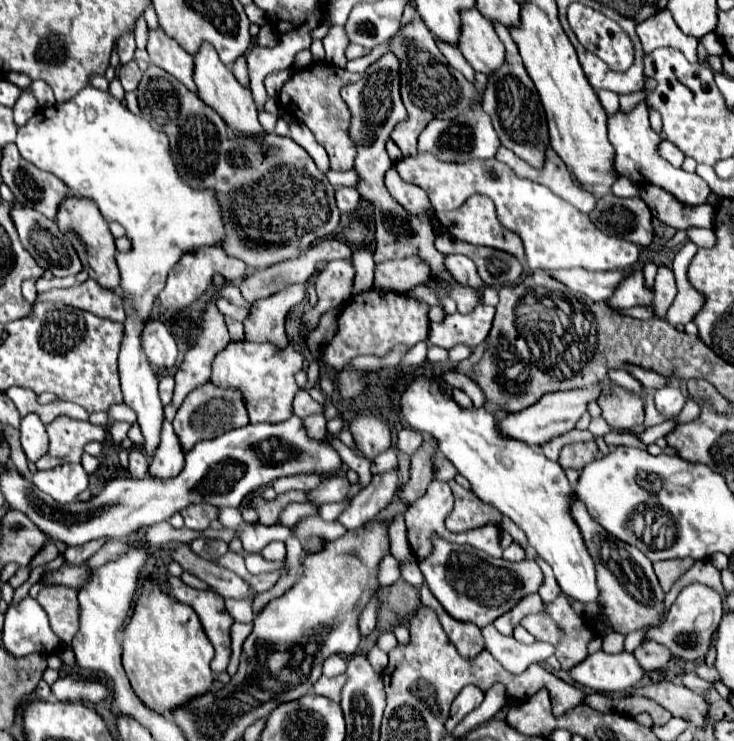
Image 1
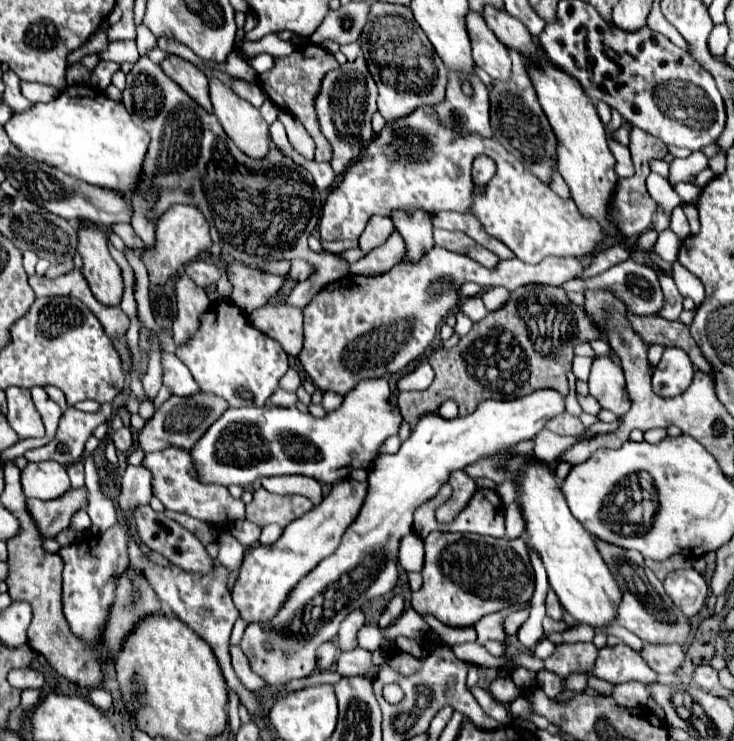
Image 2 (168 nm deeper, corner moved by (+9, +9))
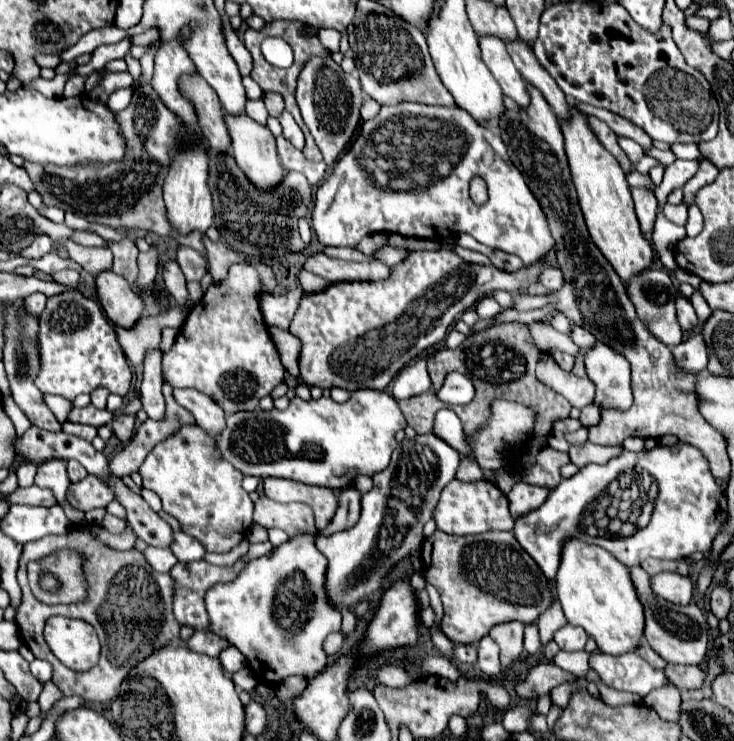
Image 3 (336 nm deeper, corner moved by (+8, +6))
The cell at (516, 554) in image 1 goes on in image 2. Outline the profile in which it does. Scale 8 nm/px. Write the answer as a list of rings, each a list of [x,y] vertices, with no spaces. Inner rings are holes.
[[[514,501],[506,507],[506,537],[514,539],[520,537],[524,531],[526,531],[526,521],[522,515],[522,507],[518,501]]]

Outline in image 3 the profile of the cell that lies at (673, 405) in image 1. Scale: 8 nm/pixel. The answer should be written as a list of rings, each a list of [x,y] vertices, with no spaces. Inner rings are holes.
[[[695,334],[689,340],[677,344],[673,348],[673,356],[675,356],[675,366],[683,368],[685,372],[695,374],[707,368],[707,348],[701,334]]]

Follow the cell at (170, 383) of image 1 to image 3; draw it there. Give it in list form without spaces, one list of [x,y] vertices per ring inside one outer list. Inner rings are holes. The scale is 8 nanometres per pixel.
[[[247,264],[231,266],[227,280],[209,286],[205,296],[189,312],[173,348],[163,354],[163,382],[169,386],[197,388],[199,392],[215,400],[225,410],[225,414],[255,410],[259,406],[259,400],[271,394],[271,390],[285,380],[285,368],[279,360],[275,344],[271,342],[271,336],[267,334],[267,326],[259,310],[259,288],[261,284],[257,270]]]

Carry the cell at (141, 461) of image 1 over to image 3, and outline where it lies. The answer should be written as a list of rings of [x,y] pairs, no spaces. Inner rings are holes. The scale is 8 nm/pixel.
[[[121,416],[111,422],[111,428],[113,428],[113,434],[121,442],[129,442],[133,436],[133,428],[135,428],[135,416]]]

